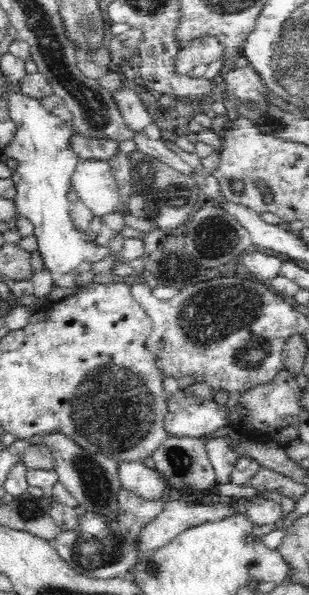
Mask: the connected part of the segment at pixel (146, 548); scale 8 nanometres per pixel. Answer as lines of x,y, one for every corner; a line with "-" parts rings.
174,500
165,503
164,509
140,535
142,556
164,546
170,539
180,535
184,528
216,522
235,514
234,505
204,501

